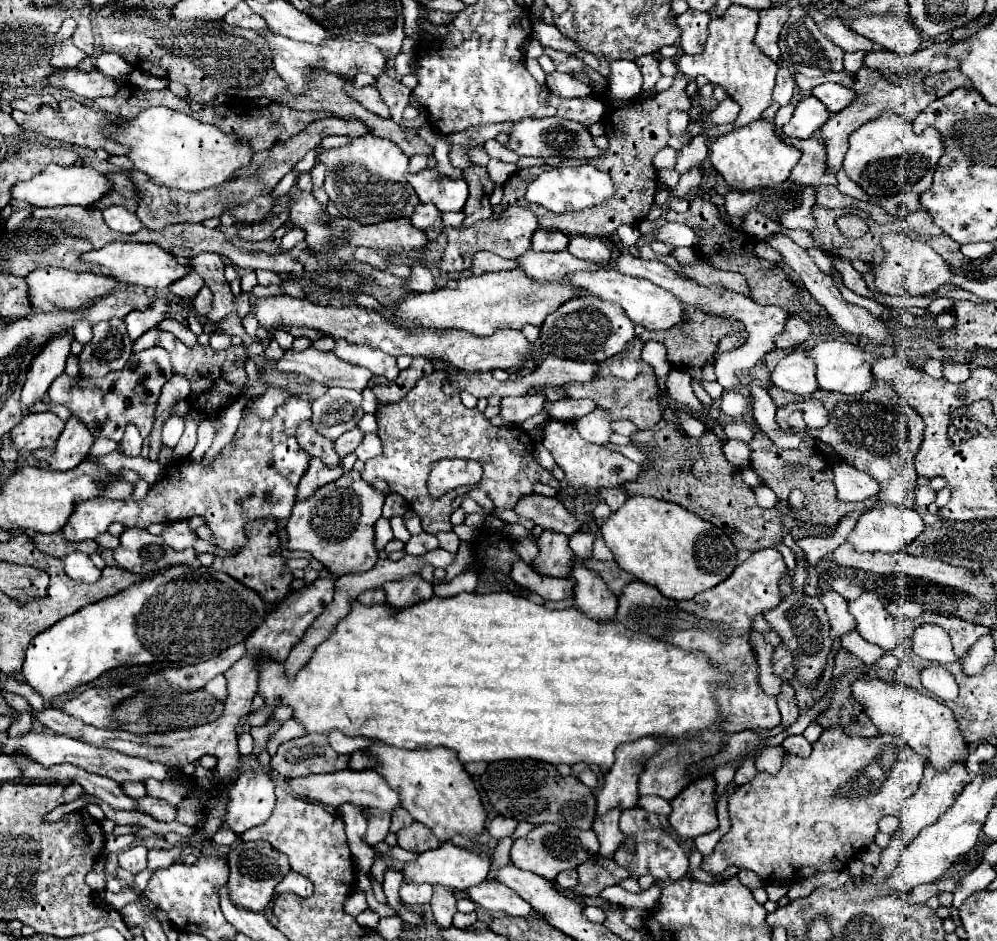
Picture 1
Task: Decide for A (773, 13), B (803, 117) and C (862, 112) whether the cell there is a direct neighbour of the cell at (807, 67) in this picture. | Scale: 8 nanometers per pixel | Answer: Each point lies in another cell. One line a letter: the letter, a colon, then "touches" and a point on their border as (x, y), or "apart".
A: touches (779, 35)
B: apart
C: touches (816, 76)

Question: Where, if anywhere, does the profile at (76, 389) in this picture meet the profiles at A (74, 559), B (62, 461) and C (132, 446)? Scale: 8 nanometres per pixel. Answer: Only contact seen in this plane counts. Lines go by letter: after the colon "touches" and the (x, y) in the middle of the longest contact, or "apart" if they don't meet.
A: apart
B: touches (84, 425)
C: touches (135, 426)

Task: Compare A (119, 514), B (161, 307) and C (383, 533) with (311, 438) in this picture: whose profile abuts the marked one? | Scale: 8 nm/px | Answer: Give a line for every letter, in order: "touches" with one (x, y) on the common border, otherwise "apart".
A: touches (297, 438)
B: apart
C: apart

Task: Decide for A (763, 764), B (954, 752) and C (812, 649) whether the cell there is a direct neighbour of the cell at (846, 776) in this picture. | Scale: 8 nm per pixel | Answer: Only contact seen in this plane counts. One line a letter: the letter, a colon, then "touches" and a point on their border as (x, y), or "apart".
A: touches (777, 771)
B: touches (908, 745)
C: apart

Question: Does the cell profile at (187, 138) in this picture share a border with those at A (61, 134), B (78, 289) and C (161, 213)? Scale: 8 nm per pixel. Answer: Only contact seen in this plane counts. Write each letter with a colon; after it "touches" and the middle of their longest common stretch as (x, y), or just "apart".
A: touches (110, 138)
B: apart
C: touches (174, 189)

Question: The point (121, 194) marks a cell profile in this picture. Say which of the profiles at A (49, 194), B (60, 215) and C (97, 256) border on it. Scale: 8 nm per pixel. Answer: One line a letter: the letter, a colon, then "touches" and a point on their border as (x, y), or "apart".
A: touches (105, 193)
B: touches (96, 209)
C: apart

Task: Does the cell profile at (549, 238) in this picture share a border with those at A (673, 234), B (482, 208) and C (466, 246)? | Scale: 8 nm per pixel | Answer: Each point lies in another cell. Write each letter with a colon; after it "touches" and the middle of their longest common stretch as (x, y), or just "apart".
A: apart
B: apart
C: touches (531, 237)

